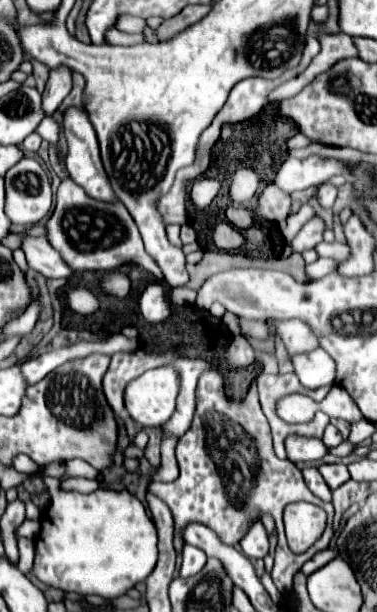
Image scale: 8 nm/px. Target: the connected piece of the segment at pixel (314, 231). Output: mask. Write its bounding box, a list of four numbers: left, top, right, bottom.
[291,216,325,252]

